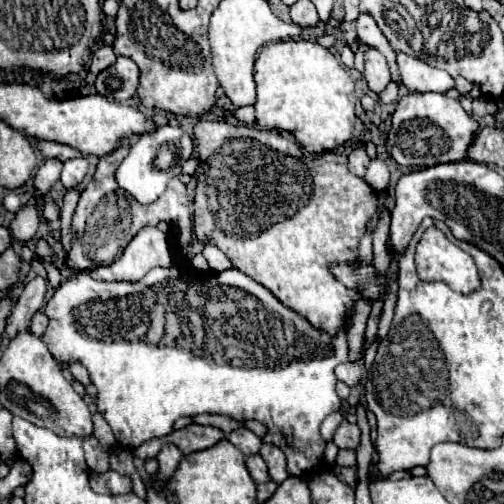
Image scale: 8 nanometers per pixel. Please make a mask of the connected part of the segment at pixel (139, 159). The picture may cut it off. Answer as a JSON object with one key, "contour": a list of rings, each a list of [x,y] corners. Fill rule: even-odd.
{"contour":[[[172,125],[158,127],[156,131],[150,131],[150,133],[140,135],[140,139],[132,145],[128,157],[122,161],[122,165],[120,165],[118,171],[116,171],[116,181],[118,181],[120,187],[124,187],[136,201],[140,201],[140,203],[152,203],[152,201],[156,201],[156,199],[164,193],[166,183],[168,183],[172,177],[176,177],[176,175],[182,173],[182,163],[184,163],[186,159],[190,159],[190,157],[192,157],[192,139],[190,139],[190,135],[188,135],[182,127],[172,127]],[[164,143],[176,145],[176,149],[178,149],[178,163],[176,163],[174,167],[166,169],[166,171],[160,171],[160,169],[154,167],[154,159],[156,159],[158,149],[160,149]]]}

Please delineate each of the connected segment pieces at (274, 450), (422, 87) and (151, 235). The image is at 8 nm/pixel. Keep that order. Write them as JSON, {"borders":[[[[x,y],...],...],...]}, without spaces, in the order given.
{"borders":[[[[262,445],[260,455],[262,455],[262,459],[264,459],[266,465],[268,465],[270,479],[276,481],[276,483],[282,483],[282,481],[288,477],[288,475],[286,475],[286,459],[284,459],[284,453],[282,453],[278,447]]],[[[396,53],[396,61],[398,61],[398,71],[402,77],[402,83],[406,85],[406,89],[410,93],[446,93],[448,89],[454,87],[454,79],[436,67],[426,65],[424,61],[410,57],[406,53]]],[[[146,225],[128,243],[122,257],[112,265],[100,265],[90,271],[92,279],[100,281],[136,281],[154,267],[172,267],[166,234],[158,227]]]]}

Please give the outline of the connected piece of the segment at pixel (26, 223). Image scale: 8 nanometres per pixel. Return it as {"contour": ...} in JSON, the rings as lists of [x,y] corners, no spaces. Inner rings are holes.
{"contour":[[[30,201],[26,207],[22,207],[18,213],[16,213],[16,219],[12,221],[10,225],[10,231],[12,231],[12,239],[20,239],[22,243],[26,243],[28,239],[32,239],[38,231],[38,223],[40,223],[40,217],[38,217],[38,211],[34,207],[34,203]]]}

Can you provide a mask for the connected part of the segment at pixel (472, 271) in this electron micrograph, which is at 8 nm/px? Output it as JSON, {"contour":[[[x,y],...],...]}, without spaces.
{"contour":[[[430,227],[422,235],[422,239],[418,243],[418,249],[416,249],[416,265],[418,265],[420,279],[424,279],[424,281],[444,281],[446,285],[450,285],[454,291],[460,291],[460,293],[474,291],[480,285],[478,271],[476,271],[476,265],[474,265],[472,257],[468,253],[464,253],[460,247],[456,247],[454,243],[450,243],[444,237],[444,233],[436,227]]]}

